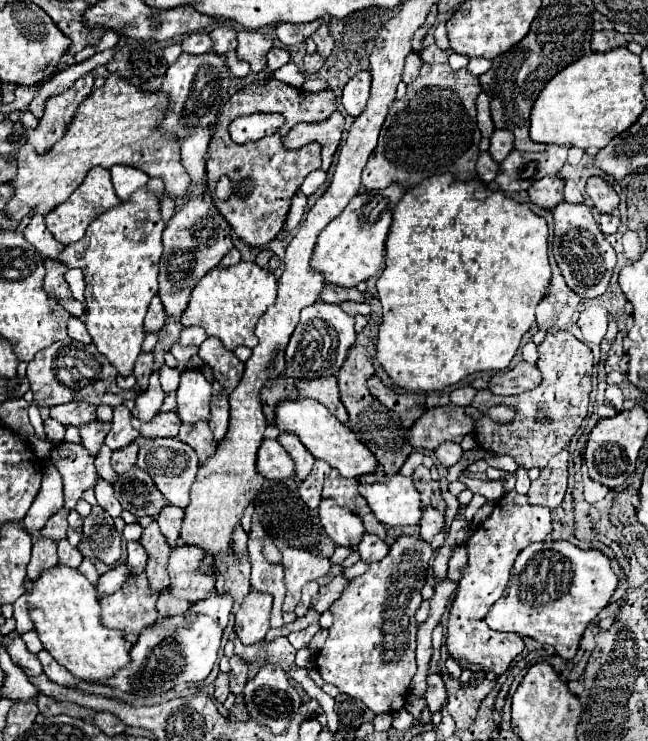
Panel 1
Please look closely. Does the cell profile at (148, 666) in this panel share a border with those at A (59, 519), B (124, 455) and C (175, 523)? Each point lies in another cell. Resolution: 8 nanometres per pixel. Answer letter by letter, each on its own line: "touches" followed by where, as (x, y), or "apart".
A: apart
B: apart
C: apart

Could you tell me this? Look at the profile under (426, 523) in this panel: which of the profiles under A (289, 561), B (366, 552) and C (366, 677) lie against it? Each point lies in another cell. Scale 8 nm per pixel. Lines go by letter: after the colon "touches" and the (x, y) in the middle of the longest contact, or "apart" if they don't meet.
A: apart
B: apart
C: touches (424, 539)

